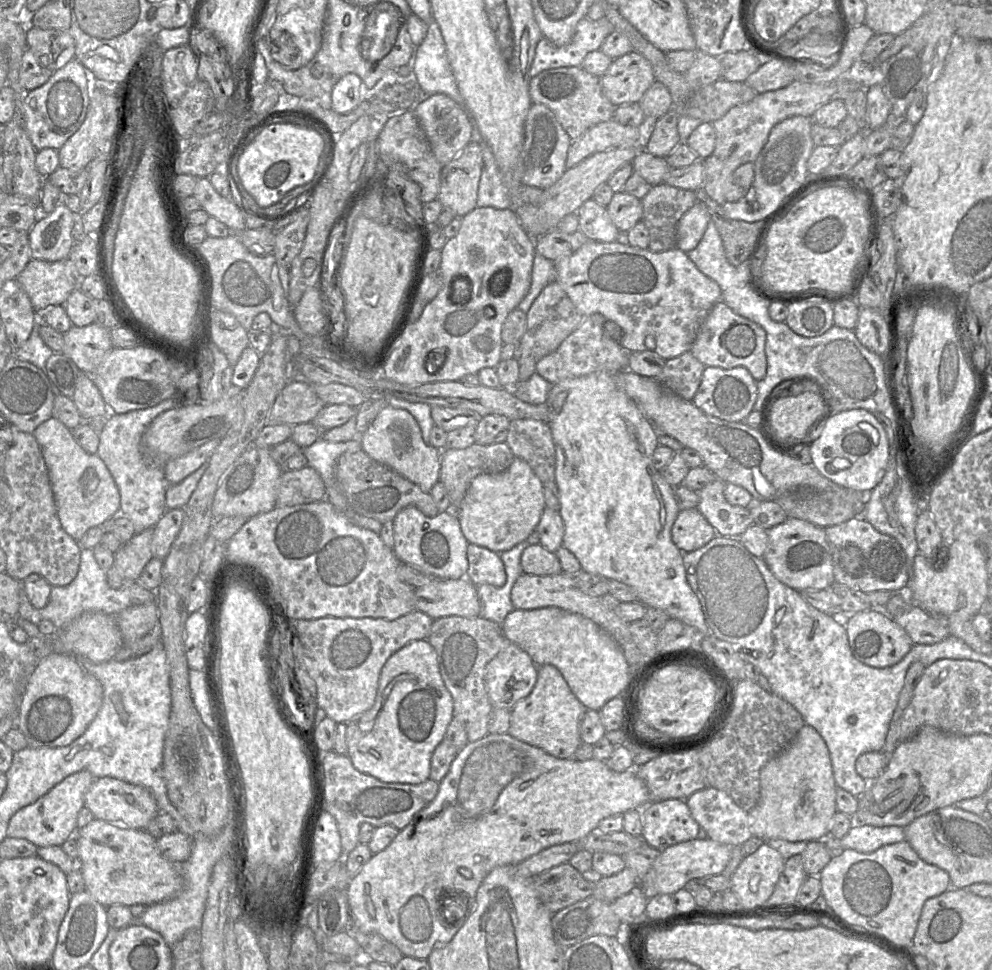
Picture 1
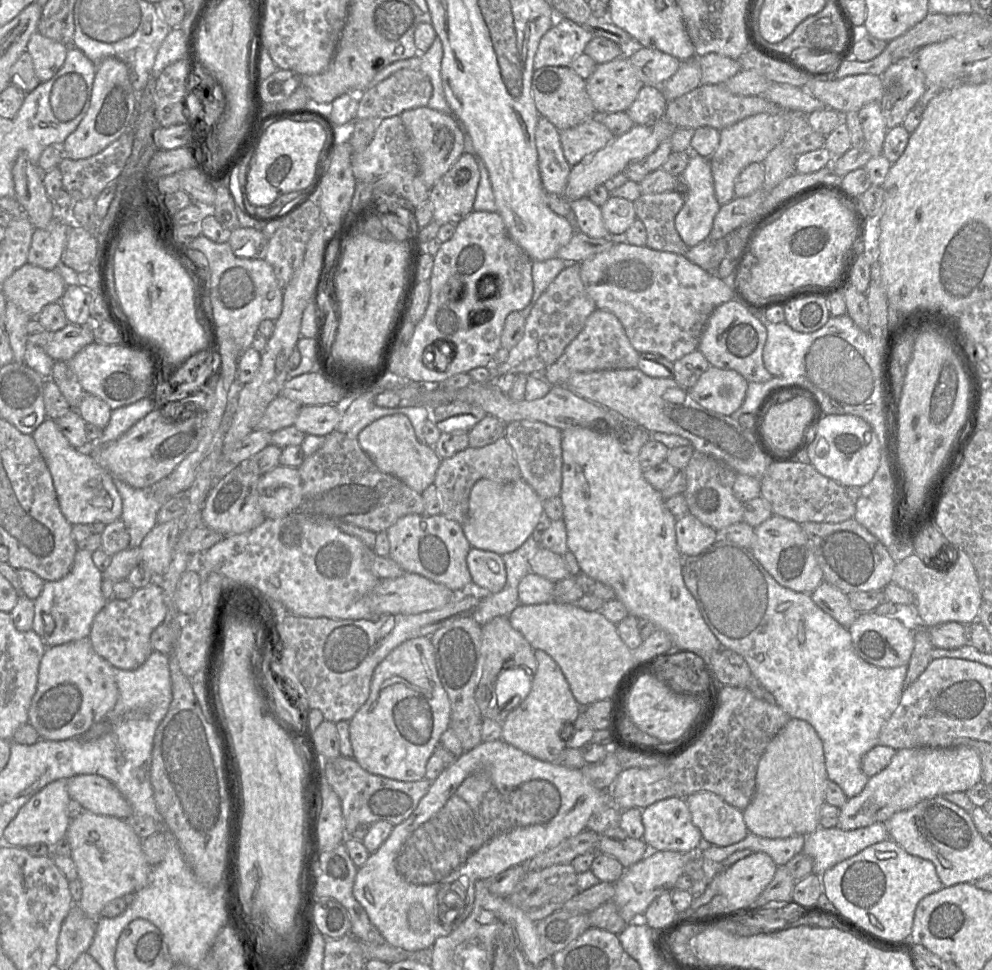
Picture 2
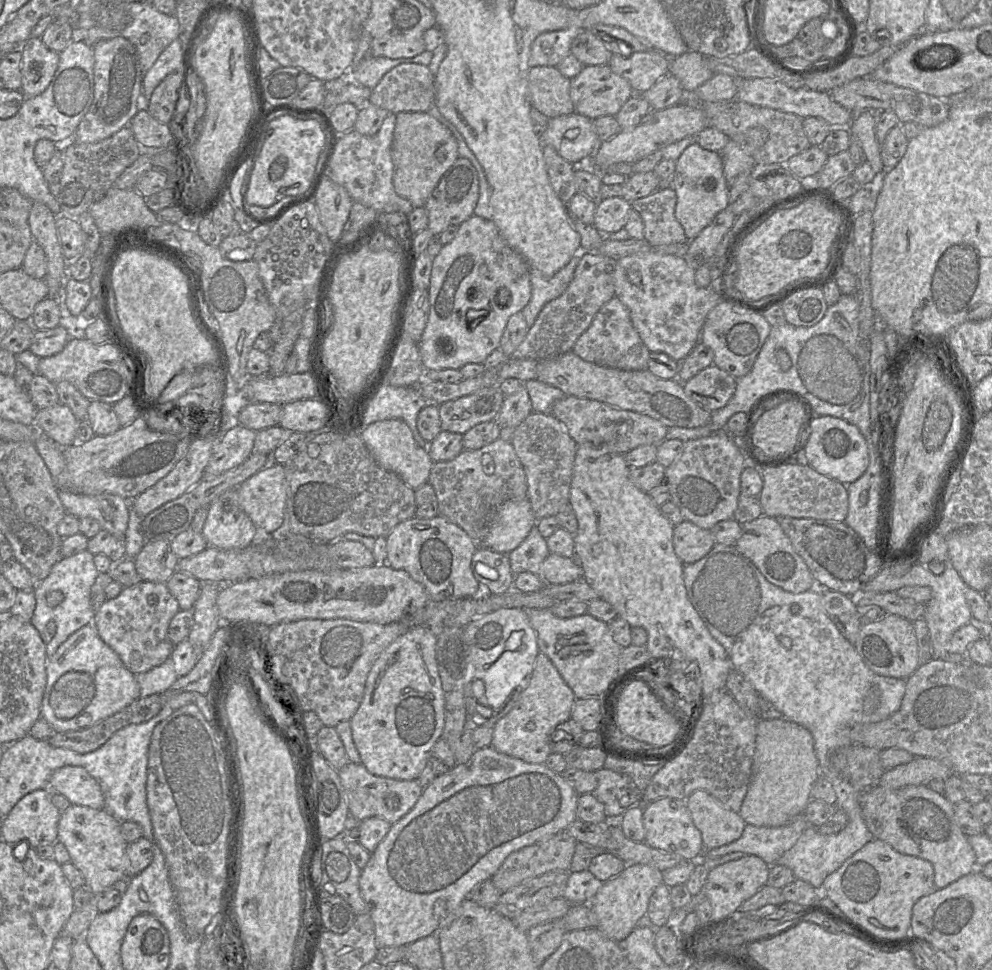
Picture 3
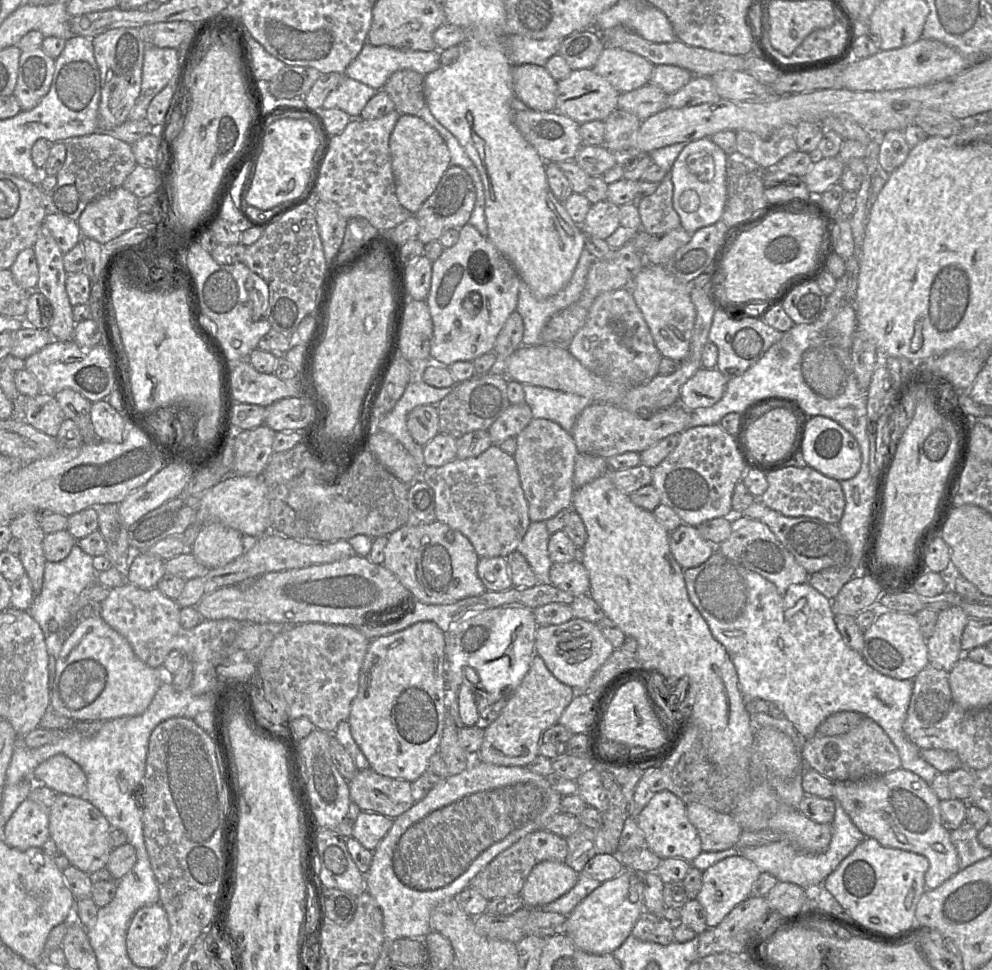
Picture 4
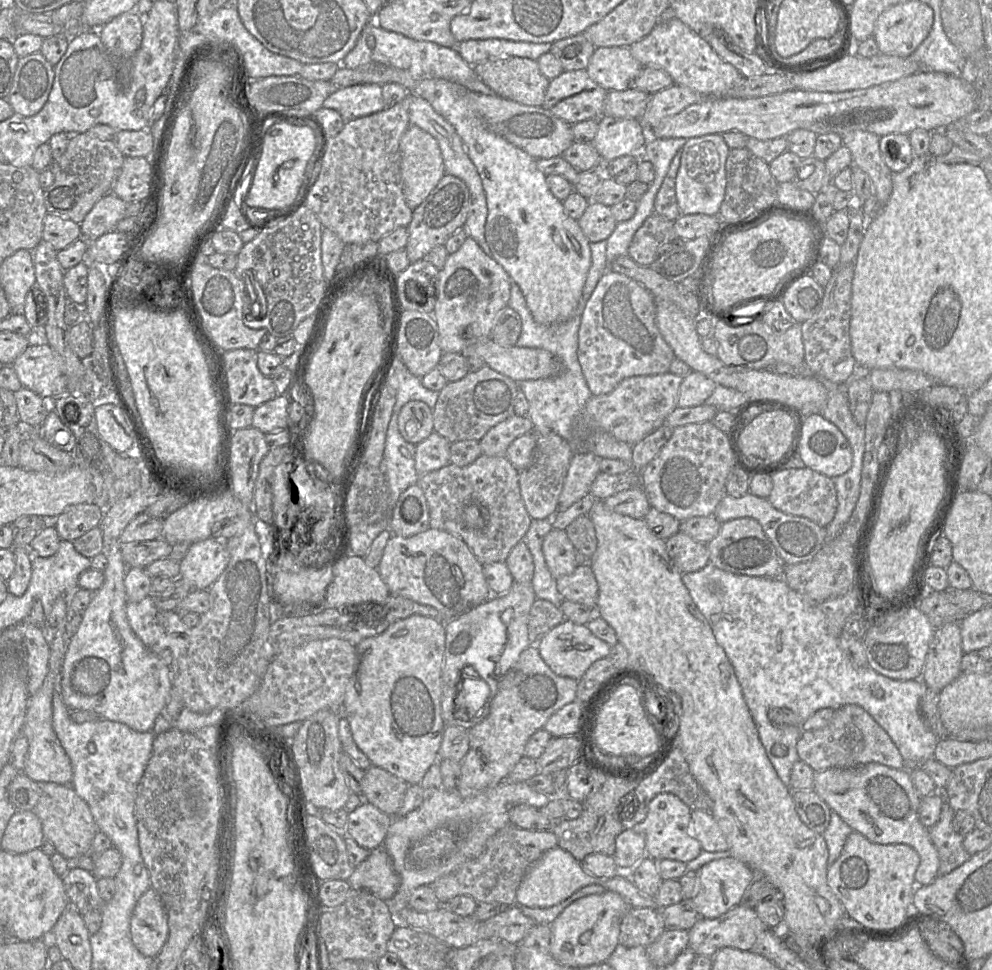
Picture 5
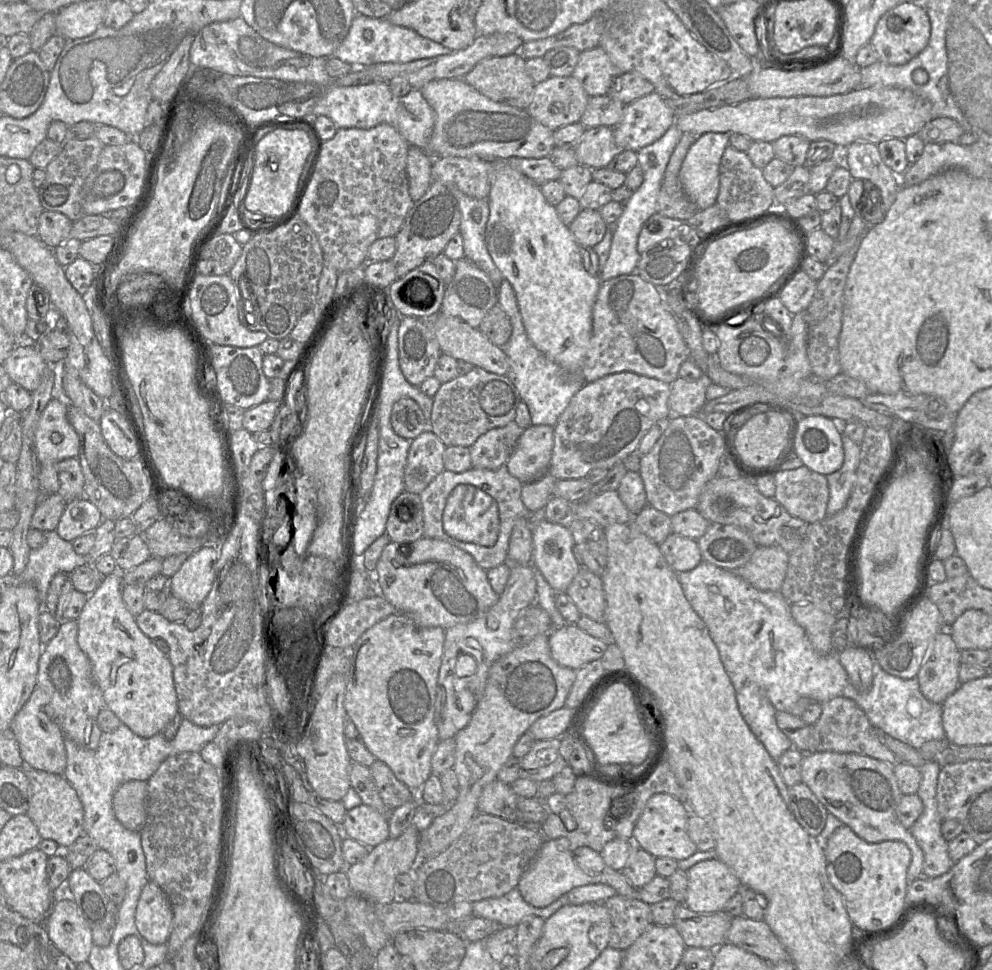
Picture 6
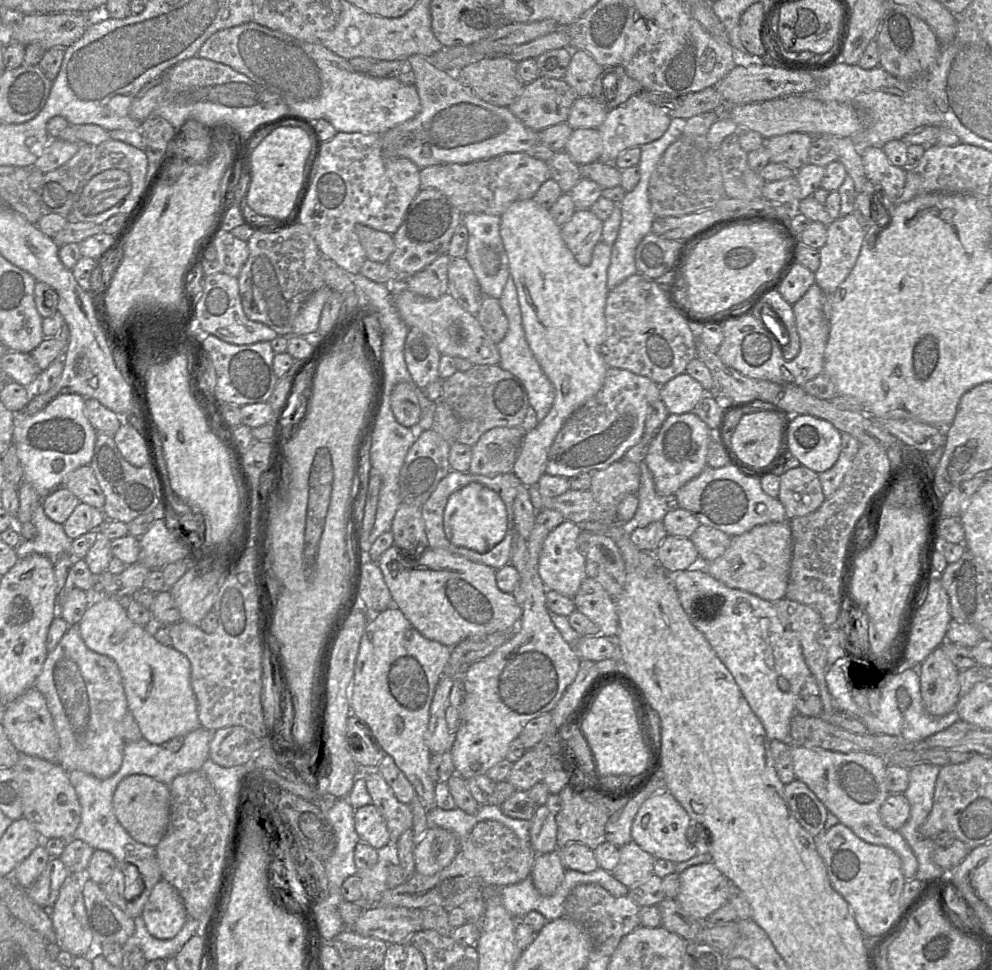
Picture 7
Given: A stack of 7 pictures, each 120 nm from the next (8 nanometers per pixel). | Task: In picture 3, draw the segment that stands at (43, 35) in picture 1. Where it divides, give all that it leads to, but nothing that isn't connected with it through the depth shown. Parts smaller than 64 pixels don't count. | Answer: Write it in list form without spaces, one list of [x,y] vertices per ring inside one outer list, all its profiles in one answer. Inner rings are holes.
[[[30,37],[19,49],[22,53],[21,91],[26,98],[46,90],[58,68],[59,53],[49,49],[41,38]]]

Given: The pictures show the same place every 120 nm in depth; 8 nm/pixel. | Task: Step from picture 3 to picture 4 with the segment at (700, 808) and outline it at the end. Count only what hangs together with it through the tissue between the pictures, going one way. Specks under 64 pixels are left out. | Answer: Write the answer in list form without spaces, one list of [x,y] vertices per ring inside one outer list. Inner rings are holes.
[[[687,804],[687,816],[698,831],[704,852],[735,847],[742,833],[742,828],[731,814],[717,812],[702,804]]]

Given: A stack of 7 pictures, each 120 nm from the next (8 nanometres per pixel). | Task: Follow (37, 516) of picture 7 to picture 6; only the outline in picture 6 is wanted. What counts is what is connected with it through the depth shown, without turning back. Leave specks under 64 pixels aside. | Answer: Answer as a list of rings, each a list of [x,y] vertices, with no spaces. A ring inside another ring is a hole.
[[[56,530],[44,532],[44,536],[44,544],[38,549],[31,549],[27,565],[22,573],[14,575],[11,572],[8,579],[1,579],[4,584],[9,585],[32,584],[37,590],[38,599],[42,608],[45,607],[51,580],[57,573],[65,572],[70,574],[75,568],[88,564],[86,557],[77,554],[73,549],[72,543],[63,540]]]

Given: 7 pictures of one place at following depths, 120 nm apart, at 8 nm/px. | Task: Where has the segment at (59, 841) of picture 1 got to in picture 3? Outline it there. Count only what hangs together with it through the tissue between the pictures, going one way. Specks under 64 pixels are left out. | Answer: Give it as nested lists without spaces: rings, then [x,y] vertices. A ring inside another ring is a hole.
[[[49,787],[22,797],[2,820],[1,839],[7,843],[26,841],[33,848],[57,841],[61,812],[51,801]]]

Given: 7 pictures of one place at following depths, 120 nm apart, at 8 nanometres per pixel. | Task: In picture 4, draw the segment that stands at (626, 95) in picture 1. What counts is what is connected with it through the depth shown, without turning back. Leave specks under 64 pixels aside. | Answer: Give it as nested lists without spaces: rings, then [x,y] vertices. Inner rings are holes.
[[[592,68],[573,70],[568,77],[559,80],[556,92],[556,111],[578,124],[592,120],[604,121],[617,109],[620,92]]]

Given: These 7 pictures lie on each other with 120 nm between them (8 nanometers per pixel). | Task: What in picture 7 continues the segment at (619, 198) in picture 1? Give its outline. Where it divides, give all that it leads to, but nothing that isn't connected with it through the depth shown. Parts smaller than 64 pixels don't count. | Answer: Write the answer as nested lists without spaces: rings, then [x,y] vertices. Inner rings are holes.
[[[588,209],[576,210],[560,228],[566,247],[580,265],[590,264],[593,248],[602,237],[602,226],[602,221]]]

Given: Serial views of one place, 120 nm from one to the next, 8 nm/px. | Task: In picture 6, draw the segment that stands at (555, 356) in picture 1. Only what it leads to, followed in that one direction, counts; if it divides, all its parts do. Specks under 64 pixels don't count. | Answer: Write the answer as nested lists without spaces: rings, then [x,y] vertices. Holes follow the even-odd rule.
[[[637,272],[601,283],[592,309],[592,335],[581,368],[585,383],[613,373],[634,372],[671,384],[687,359],[690,350],[656,286]]]

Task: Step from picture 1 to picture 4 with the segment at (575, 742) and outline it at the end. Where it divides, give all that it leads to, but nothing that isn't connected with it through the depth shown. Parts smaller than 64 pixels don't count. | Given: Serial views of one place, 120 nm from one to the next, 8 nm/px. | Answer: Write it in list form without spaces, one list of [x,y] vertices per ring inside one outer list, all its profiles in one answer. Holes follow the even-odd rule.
[[[535,654],[528,673],[510,695],[498,718],[484,729],[482,745],[473,759],[498,766],[527,767],[539,755],[542,734],[558,723],[578,692],[557,680],[543,659]]]

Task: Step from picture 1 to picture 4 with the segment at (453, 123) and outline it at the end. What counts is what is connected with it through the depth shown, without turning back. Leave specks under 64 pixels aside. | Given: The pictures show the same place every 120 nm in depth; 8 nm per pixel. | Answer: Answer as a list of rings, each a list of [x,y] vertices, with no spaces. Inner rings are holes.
[[[408,114],[399,117],[390,135],[389,147],[396,196],[404,208],[415,214],[451,165],[448,147],[436,129],[420,117]]]

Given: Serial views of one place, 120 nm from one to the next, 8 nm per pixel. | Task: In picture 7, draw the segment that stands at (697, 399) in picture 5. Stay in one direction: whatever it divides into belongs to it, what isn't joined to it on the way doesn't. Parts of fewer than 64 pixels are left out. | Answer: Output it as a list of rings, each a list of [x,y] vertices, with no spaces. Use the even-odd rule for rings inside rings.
[[[682,373],[661,386],[660,399],[669,414],[693,412],[698,402],[704,397],[711,397],[699,382]]]

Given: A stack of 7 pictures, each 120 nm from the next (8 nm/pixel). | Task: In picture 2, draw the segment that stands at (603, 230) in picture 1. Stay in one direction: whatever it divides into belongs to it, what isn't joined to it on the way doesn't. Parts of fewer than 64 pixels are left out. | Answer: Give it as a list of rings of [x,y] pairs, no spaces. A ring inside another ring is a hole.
[[[587,197],[570,202],[570,207],[577,221],[577,230],[591,238],[610,238],[606,229],[601,209]]]

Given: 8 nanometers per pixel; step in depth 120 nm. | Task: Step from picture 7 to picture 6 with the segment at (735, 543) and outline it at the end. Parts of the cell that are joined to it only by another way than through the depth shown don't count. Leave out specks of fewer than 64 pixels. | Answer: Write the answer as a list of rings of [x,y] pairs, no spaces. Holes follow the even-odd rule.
[[[758,546],[749,561],[736,573],[761,591],[780,591],[789,555],[780,546]]]

